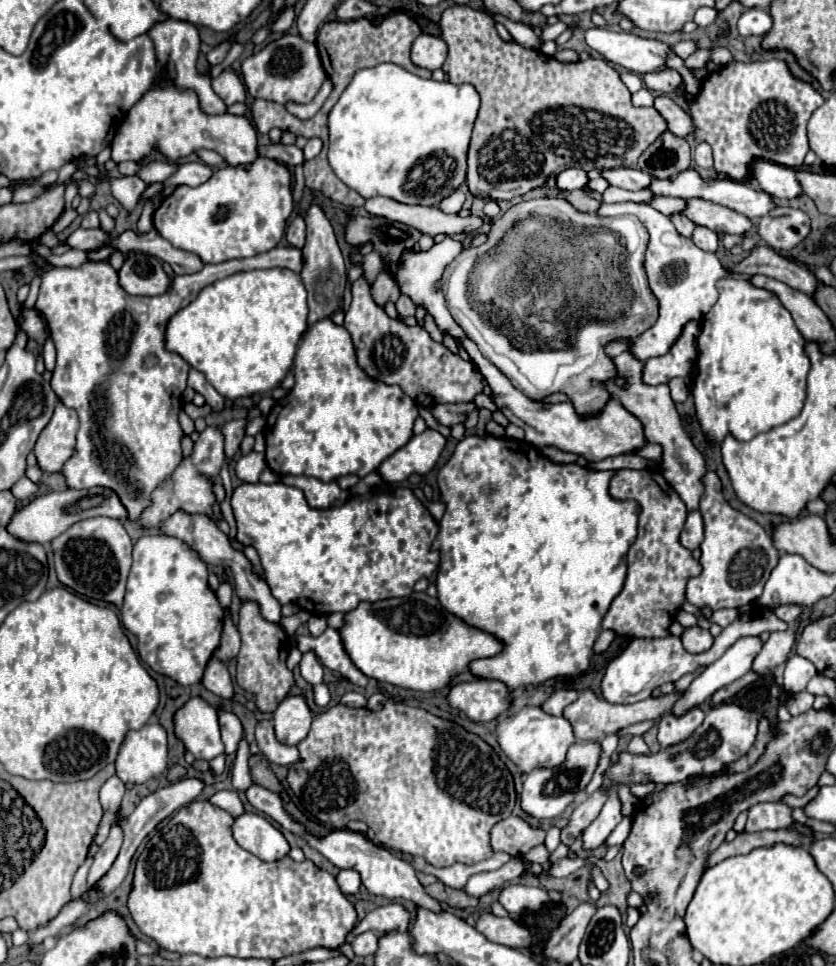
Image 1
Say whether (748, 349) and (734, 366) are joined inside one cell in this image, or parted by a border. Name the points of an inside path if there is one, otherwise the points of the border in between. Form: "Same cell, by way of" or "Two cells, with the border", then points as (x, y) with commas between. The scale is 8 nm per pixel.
Same cell, by way of (735, 357)

